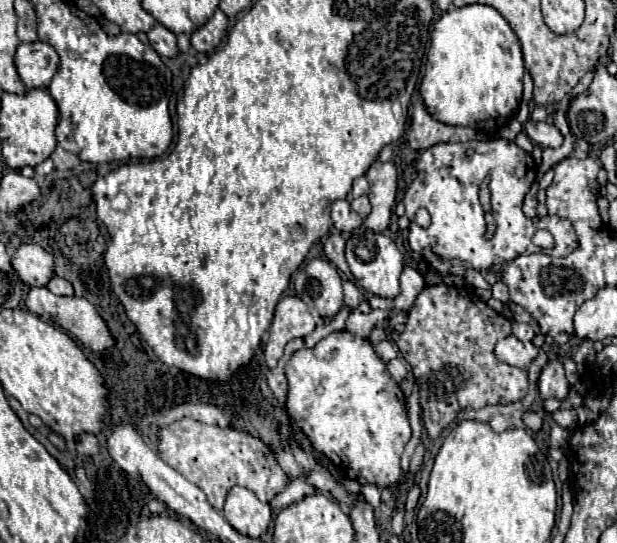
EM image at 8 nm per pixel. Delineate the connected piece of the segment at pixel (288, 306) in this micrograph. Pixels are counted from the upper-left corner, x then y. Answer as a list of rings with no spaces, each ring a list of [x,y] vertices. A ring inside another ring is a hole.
[[[287,296],[283,300],[279,300],[277,308],[275,308],[275,318],[273,318],[273,324],[269,328],[269,340],[265,344],[265,364],[269,368],[275,368],[277,366],[277,360],[283,356],[283,348],[289,340],[295,340],[295,338],[305,338],[307,334],[311,334],[315,330],[315,320],[311,318],[309,310],[307,310],[307,304],[295,296]]]

